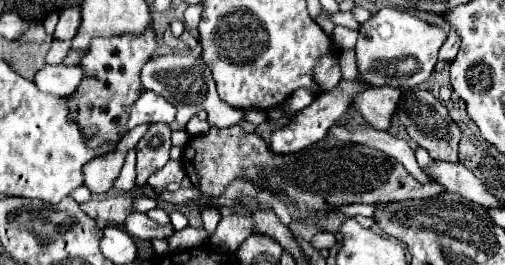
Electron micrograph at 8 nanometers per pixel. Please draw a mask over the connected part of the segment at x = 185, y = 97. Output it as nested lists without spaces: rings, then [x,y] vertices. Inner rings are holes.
[[[168,54],[168,56],[154,56],[144,68],[142,68],[142,86],[146,90],[152,90],[160,96],[164,96],[166,100],[170,100],[176,110],[176,122],[178,124],[186,124],[194,114],[198,114],[200,110],[208,112],[208,122],[210,126],[216,128],[230,128],[234,124],[238,124],[244,118],[244,112],[238,108],[230,108],[226,104],[222,104],[222,100],[216,94],[216,86],[212,80],[212,74],[208,70],[208,66],[202,62],[202,58],[194,58],[194,56],[182,56],[182,54]]]

